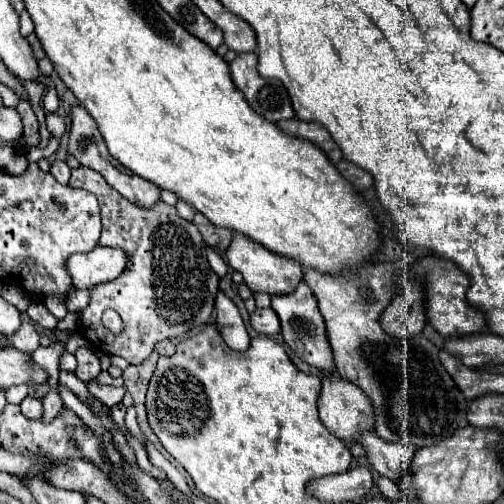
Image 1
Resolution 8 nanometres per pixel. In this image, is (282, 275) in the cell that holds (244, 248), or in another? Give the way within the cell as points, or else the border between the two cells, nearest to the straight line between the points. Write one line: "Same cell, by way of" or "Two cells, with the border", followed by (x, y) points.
Same cell, by way of (263, 263)

